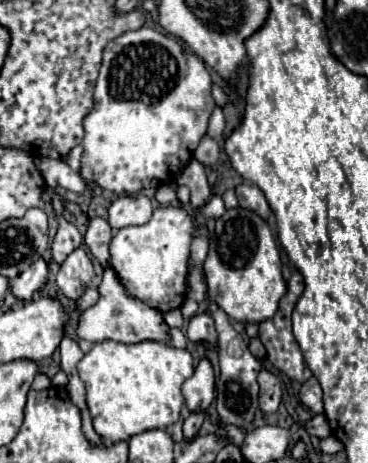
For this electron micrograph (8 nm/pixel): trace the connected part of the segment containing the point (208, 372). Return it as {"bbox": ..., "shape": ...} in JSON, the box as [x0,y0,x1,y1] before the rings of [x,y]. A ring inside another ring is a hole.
{"bbox":[183,358,215,412],"shape":[[[201,358],[195,374],[183,384],[183,396],[185,404],[191,412],[207,410],[209,404],[215,398],[215,374],[211,368],[211,362],[207,358]]]}

